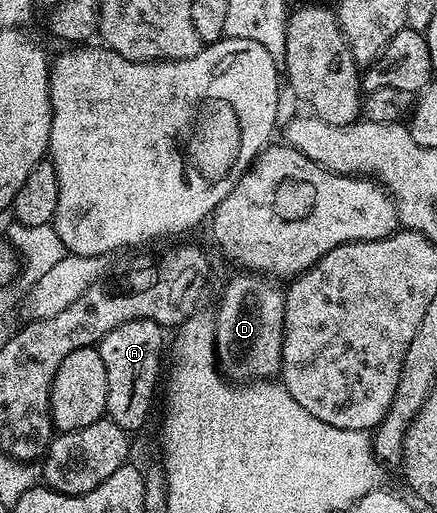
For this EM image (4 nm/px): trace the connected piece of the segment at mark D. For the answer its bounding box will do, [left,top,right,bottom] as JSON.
[215,273,285,381]

